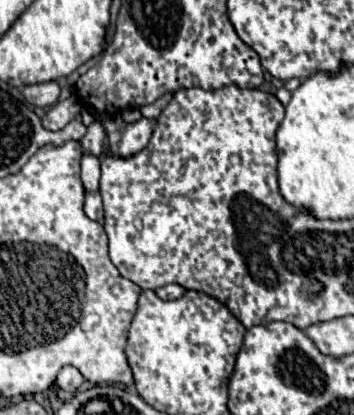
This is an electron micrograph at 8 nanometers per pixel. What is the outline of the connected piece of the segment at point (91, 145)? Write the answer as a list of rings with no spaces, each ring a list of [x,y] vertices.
[[[92,123],[88,127],[88,133],[84,135],[84,139],[80,141],[82,143],[82,149],[84,149],[84,155],[96,155],[100,157],[104,153],[104,127],[100,123]]]

